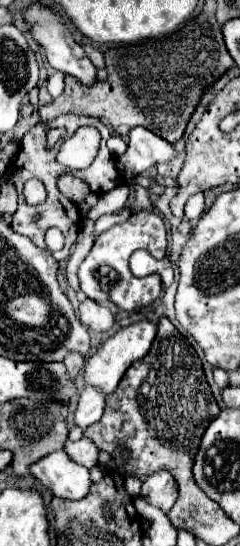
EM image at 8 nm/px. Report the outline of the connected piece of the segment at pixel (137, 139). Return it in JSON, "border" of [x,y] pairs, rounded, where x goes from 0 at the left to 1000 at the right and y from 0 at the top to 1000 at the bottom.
{"border":[[[608,234],[542,238],[542,260],[517,286],[492,293],[492,308],[508,315],[508,330],[542,337],[583,315],[650,304],[667,297],[708,297],[733,286],[733,275],[708,260],[667,253],[658,245]]]}

